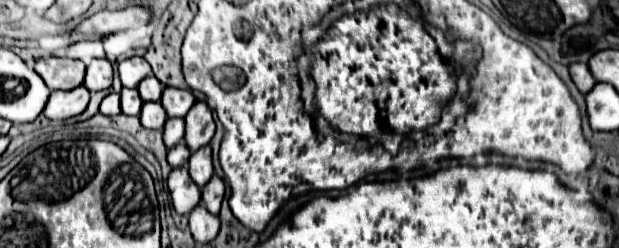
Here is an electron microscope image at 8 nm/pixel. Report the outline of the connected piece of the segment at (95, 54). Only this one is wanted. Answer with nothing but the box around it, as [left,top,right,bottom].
[61,42,105,64]

